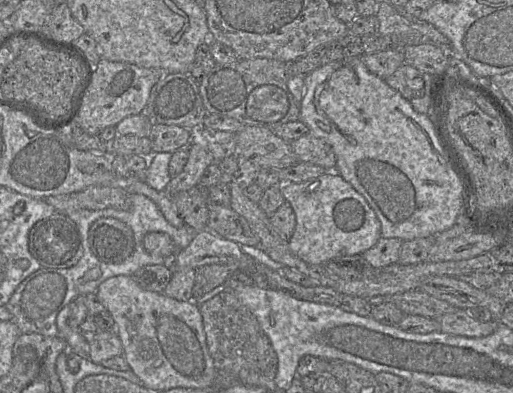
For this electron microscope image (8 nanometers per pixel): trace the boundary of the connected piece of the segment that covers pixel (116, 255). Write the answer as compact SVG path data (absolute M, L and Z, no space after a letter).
M101 217L89 229L89 246L93 254L106 263L120 263L135 247L132 229L113 217Z

